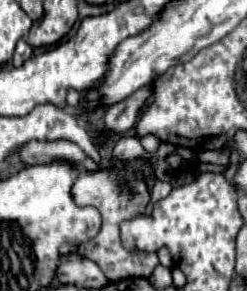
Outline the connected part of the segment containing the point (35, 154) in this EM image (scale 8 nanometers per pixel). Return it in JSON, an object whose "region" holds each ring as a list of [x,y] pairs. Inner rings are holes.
{"region":[[[30,141],[18,149],[18,159],[24,165],[40,165],[52,161],[52,157],[68,157],[68,161],[80,161],[84,169],[98,169],[98,165],[72,141]]]}

